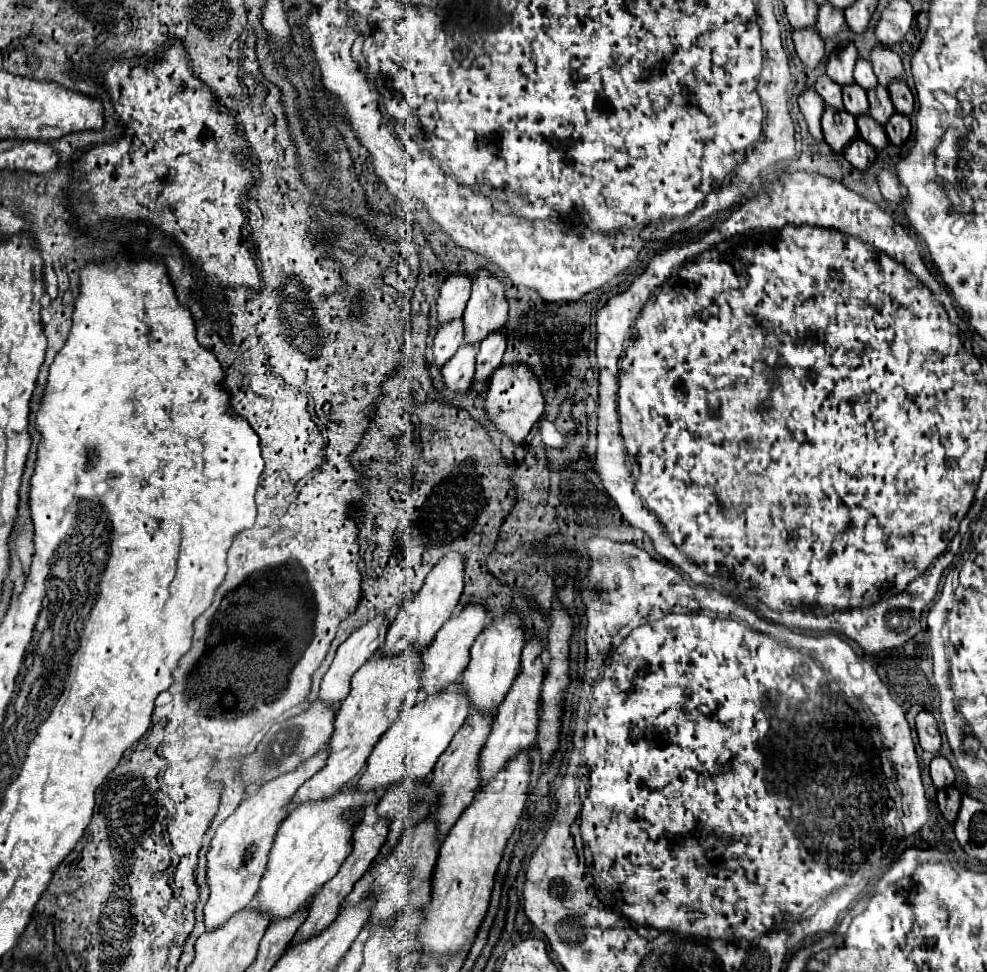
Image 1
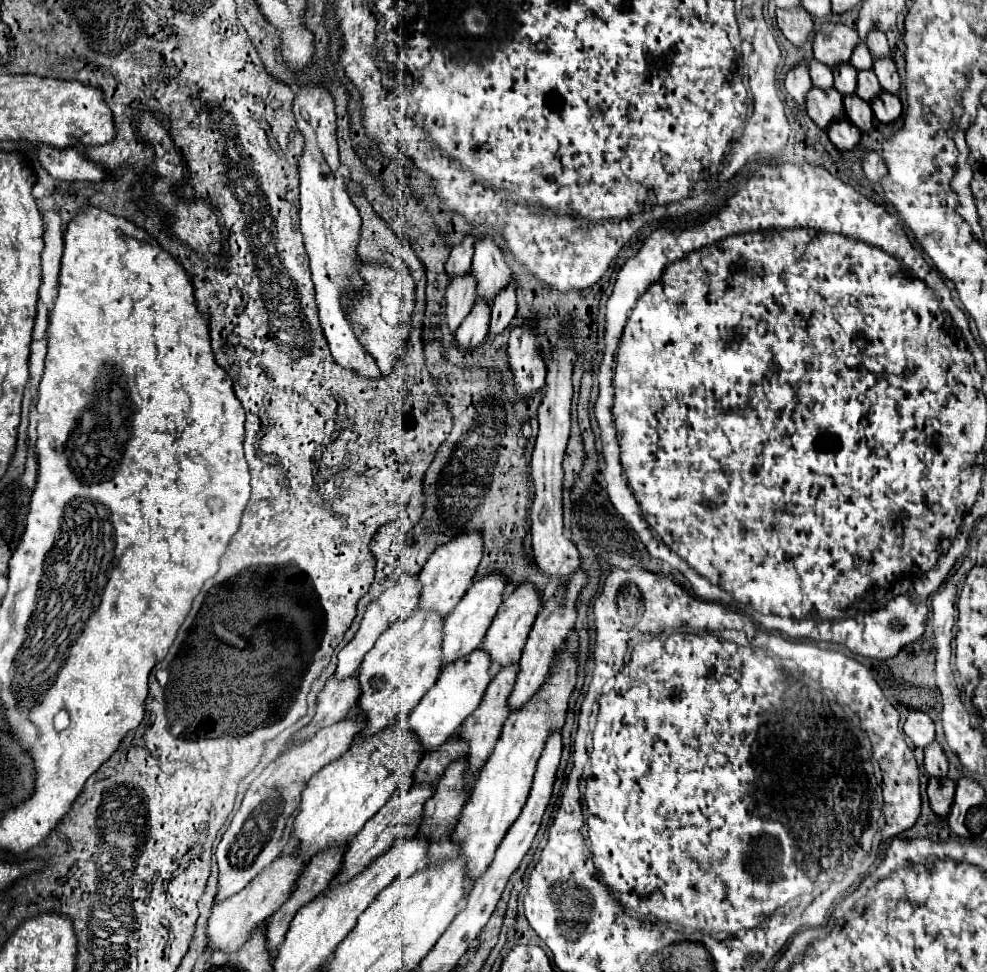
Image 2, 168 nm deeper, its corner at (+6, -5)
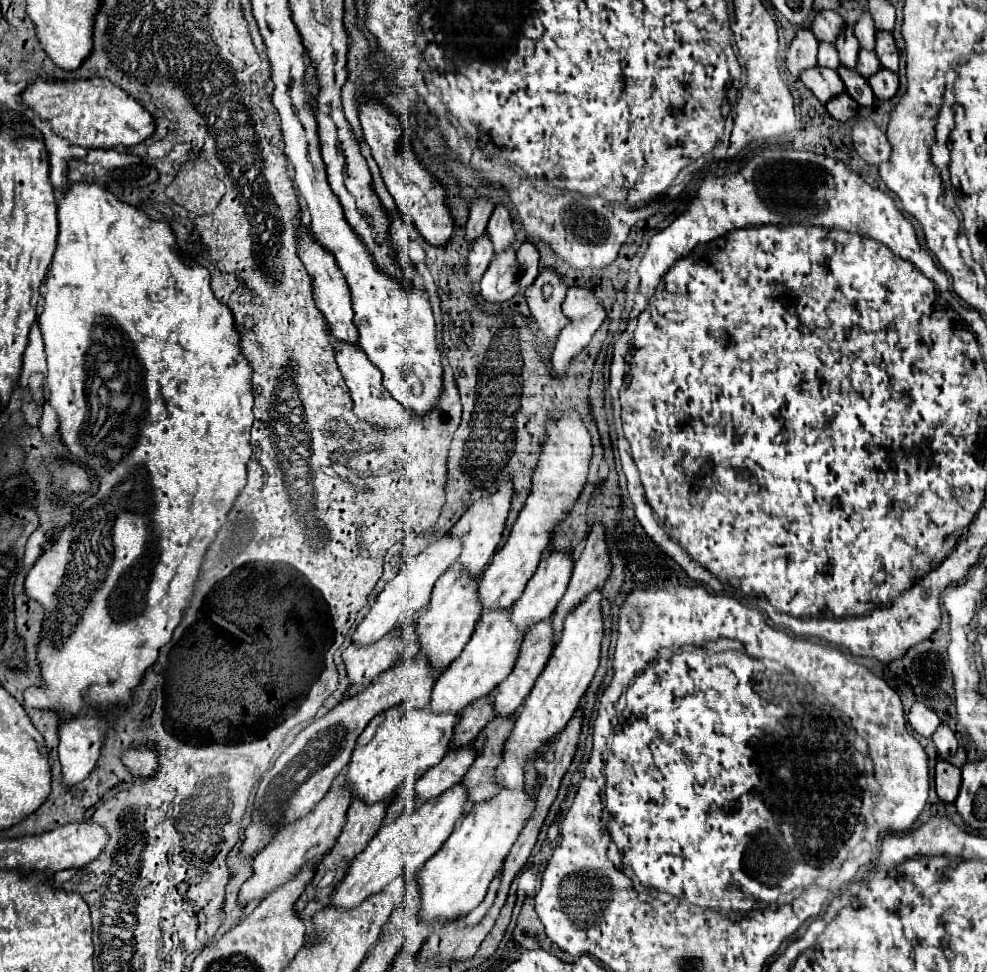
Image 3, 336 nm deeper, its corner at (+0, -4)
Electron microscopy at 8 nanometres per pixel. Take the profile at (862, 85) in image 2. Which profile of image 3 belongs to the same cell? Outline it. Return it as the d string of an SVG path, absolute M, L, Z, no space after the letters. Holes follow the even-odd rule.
M859 50L859 60L857 60L857 72L863 78L871 78L873 74L877 74L877 70L881 70L881 64L875 56L875 52L867 52L867 50Z

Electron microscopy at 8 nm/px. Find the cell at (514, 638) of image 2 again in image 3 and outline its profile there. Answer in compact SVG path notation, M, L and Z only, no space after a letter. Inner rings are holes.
M553 552L553 554L545 554L539 562L539 568L537 572L533 574L533 578L527 582L521 598L513 604L511 608L511 620L513 624L527 632L531 626L535 626L537 622L541 620L547 620L549 614L553 614L557 602L561 600L561 594L565 594L567 590L567 584L569 584L569 578L571 578L571 570L573 570L573 564L571 564L571 558L565 556L565 554L559 554L559 552Z

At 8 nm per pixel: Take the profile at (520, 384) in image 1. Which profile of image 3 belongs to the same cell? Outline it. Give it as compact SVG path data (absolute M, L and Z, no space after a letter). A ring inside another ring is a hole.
M541 270L535 282L525 290L525 298L539 330L547 332L547 346L557 342L559 332L567 324L567 318L561 312L561 304L565 298L565 284L553 270Z

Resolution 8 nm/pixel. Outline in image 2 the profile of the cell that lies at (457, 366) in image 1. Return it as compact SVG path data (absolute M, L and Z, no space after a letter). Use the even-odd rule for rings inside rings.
M485 297L475 299L473 309L469 311L467 319L459 325L457 331L461 349L473 349L487 337L489 319L491 319L491 303Z

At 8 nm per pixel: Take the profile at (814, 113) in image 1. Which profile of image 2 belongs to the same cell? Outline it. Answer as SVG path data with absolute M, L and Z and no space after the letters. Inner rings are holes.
M803 59L785 75L785 89L803 107L805 95L811 87L813 87L813 83L811 83L811 77L809 77L809 67L807 67L807 61Z

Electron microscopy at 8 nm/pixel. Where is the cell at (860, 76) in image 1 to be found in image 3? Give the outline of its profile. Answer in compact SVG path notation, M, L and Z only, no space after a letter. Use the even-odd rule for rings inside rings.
M863 12L863 16L859 18L859 22L853 26L853 34L855 38L859 40L861 48L873 52L875 50L875 26L873 26L873 20L869 16L869 12Z

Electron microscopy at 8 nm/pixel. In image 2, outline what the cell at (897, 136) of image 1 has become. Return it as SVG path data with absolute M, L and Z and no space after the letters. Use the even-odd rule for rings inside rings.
M881 91L875 99L871 99L871 107L875 117L881 123L891 123L901 115L901 101L897 95L891 95L887 91Z

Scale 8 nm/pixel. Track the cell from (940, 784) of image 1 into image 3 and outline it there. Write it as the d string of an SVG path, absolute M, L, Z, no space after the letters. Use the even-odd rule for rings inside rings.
M941 724L931 738L933 738L933 742L935 742L937 752L939 752L943 758L949 758L949 756L953 756L953 754L957 752L957 738L955 738L955 734L949 730L949 726Z

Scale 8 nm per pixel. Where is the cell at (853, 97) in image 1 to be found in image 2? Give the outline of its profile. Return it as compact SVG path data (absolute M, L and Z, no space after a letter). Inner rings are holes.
M839 63L837 67L833 67L833 75L835 75L835 89L841 95L853 95L857 89L857 71L851 63Z

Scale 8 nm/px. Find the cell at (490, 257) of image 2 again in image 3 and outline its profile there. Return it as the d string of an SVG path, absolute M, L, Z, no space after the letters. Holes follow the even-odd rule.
M499 204L493 210L493 214L489 218L489 224L487 224L487 236L493 242L495 254L505 252L515 242L515 230L511 226L511 214L503 204Z

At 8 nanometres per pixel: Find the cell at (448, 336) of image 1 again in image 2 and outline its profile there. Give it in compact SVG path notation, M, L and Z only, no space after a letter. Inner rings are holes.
M469 269L467 275L459 275L457 279L451 279L449 287L447 287L447 323L449 327L455 331L459 327L459 323L463 323L463 319L467 317L467 311L471 311L473 303L475 303L475 287L477 287L477 279L471 275L473 271Z

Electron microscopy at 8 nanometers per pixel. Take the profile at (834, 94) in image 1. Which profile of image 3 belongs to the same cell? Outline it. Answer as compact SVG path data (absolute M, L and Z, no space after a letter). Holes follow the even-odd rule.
M825 42L819 44L819 66L831 68L831 70L839 68L839 56L833 44L825 44Z

